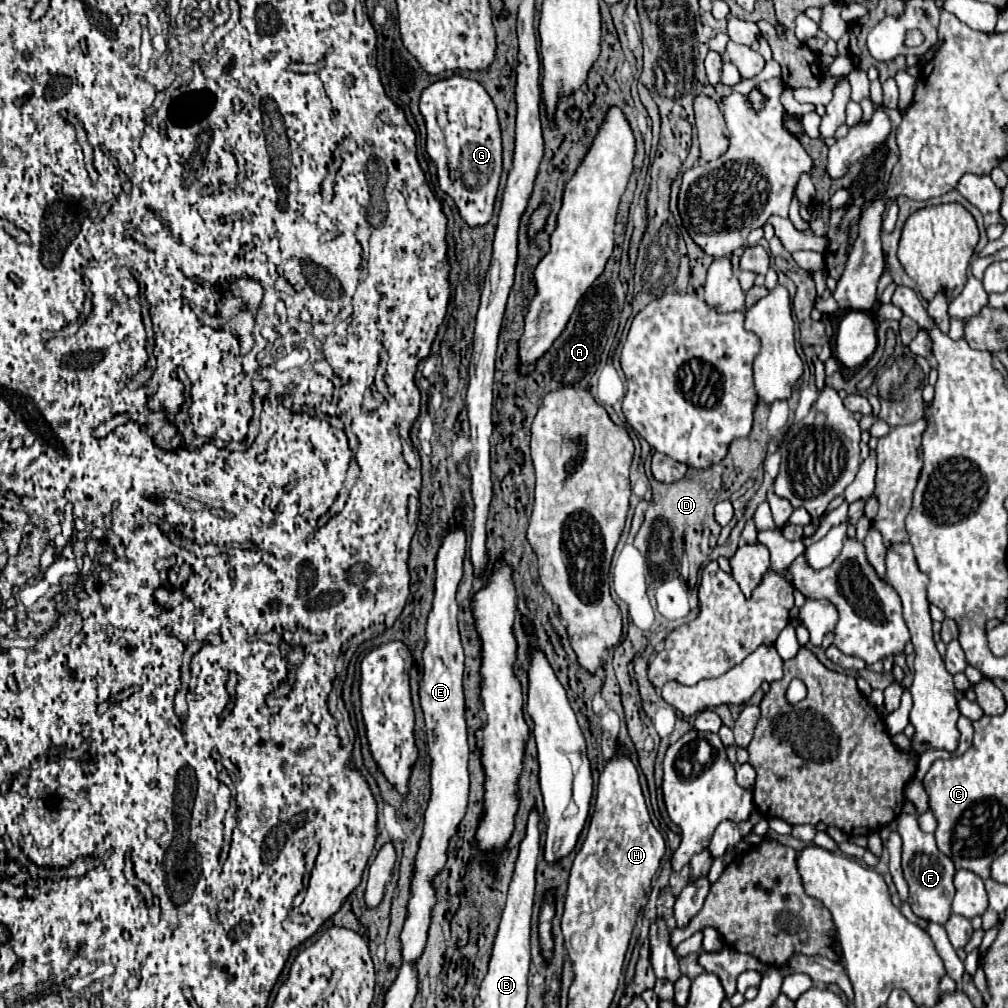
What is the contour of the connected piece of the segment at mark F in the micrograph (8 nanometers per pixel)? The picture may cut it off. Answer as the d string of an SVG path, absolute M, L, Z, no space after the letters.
M900 814L898 816L898 834L902 838L902 872L904 880L908 882L910 888L910 898L908 904L916 916L928 918L930 922L944 924L950 916L950 904L954 896L954 884L952 876L956 872L952 860L944 856L934 840L934 834L928 834L920 828L918 816L910 814Z

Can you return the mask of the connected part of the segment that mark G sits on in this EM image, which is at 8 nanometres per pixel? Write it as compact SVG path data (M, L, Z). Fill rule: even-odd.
M450 76L430 84L420 96L426 120L426 152L436 162L438 186L454 198L468 226L482 226L492 218L502 172L502 138L496 106L482 84L464 76Z

